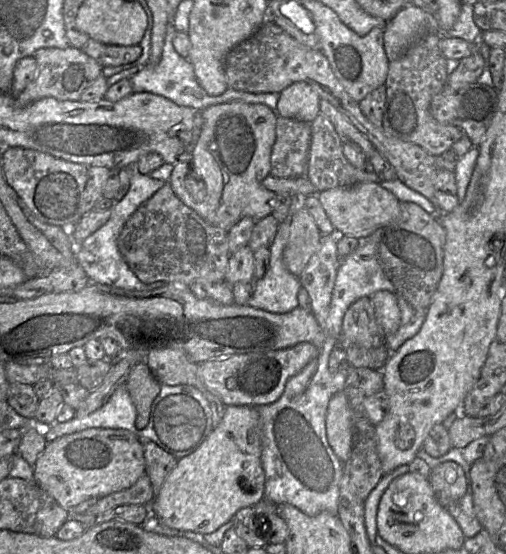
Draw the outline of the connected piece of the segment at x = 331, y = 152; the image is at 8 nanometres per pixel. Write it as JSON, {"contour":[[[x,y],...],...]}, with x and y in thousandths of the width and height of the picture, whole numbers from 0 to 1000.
{"contour":[[[630,202],[613,222],[615,255],[607,291],[605,319],[623,336],[626,348],[642,343],[692,338],[709,330],[753,330],[755,323],[741,310],[725,310],[694,298],[678,278],[676,262],[666,238],[650,215]]]}

